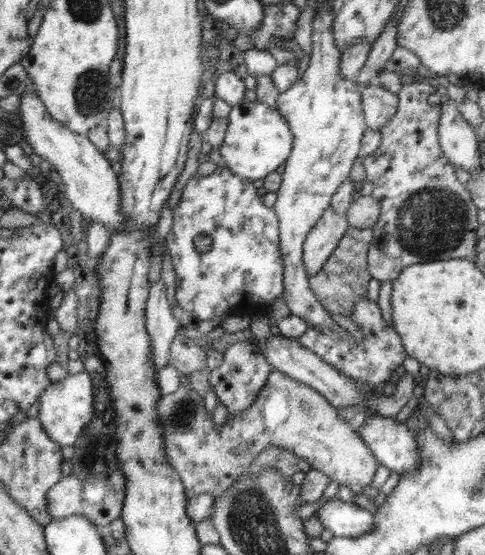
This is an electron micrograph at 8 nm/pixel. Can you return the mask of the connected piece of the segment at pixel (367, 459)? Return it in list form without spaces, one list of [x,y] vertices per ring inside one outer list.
[[[272,369],[269,373],[265,387],[258,393],[258,398],[244,412],[244,415],[236,419],[232,414],[228,417],[220,429],[214,427],[211,417],[206,415],[204,399],[199,397],[188,381],[188,388],[179,387],[173,394],[161,395],[157,404],[159,421],[163,430],[163,442],[168,464],[181,478],[185,495],[192,498],[202,493],[211,494],[215,498],[224,496],[233,482],[249,470],[253,460],[271,444],[278,448],[289,450],[296,456],[307,460],[314,470],[319,470],[330,477],[330,480],[338,484],[349,486],[354,493],[362,492],[367,487],[378,468],[378,459],[363,443],[362,437],[357,433],[358,421],[348,422],[338,416],[334,408],[319,392],[310,388],[307,384],[298,382],[292,377],[286,376],[279,370]]]

